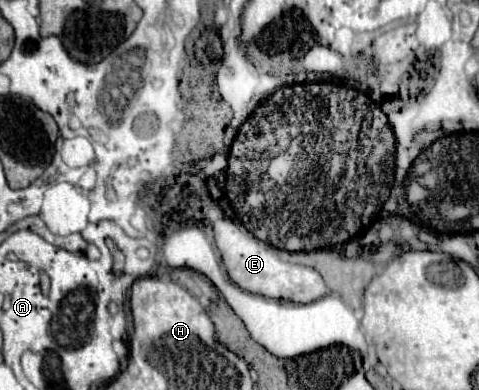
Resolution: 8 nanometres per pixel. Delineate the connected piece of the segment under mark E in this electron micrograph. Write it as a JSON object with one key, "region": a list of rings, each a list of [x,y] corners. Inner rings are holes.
{"region":[[[230,219],[214,221],[214,239],[216,239],[216,247],[222,253],[230,279],[238,287],[246,289],[248,293],[258,293],[262,297],[274,297],[274,299],[284,299],[284,301],[294,301],[294,303],[310,303],[328,293],[324,279],[320,277],[318,271],[304,265],[282,261],[276,255],[276,247],[256,239],[240,223],[234,223]]]}

